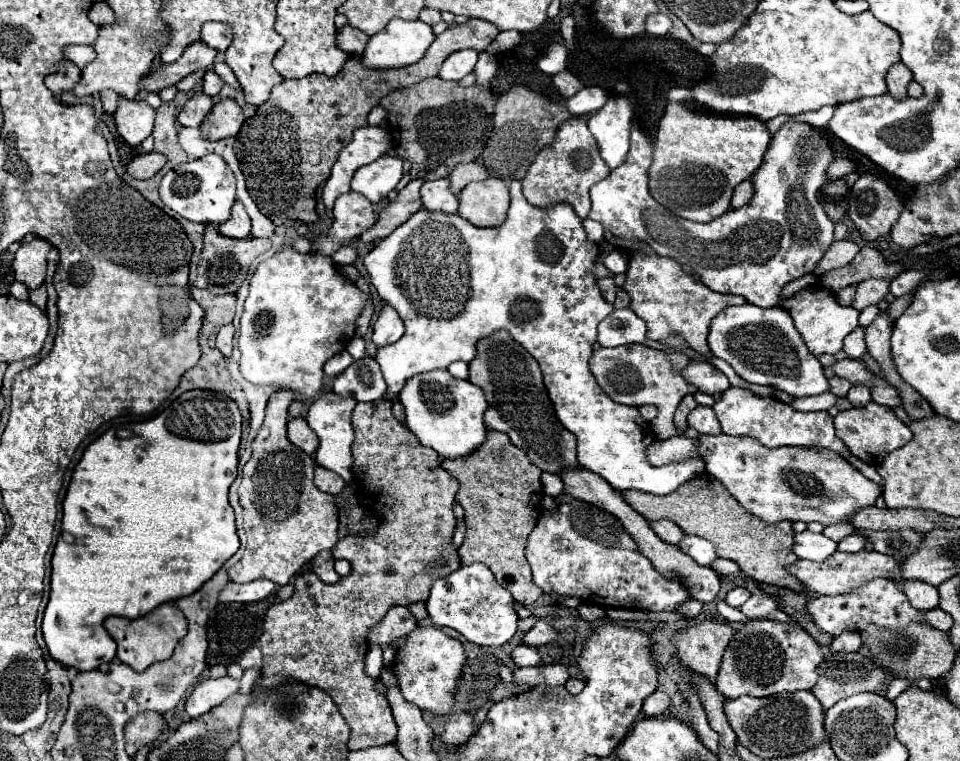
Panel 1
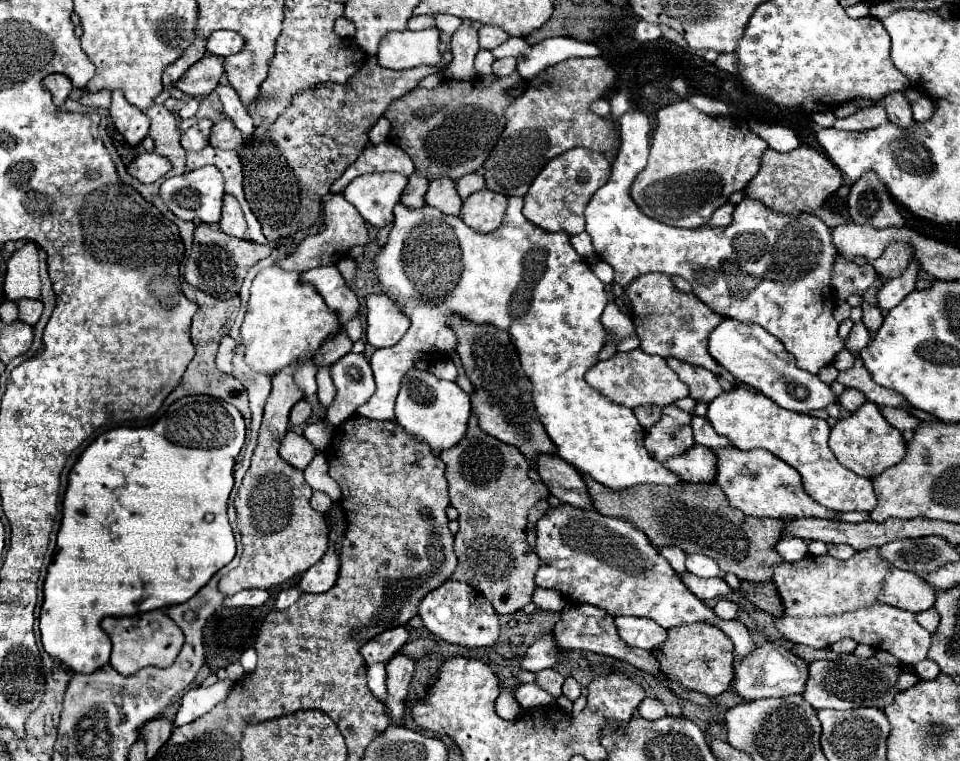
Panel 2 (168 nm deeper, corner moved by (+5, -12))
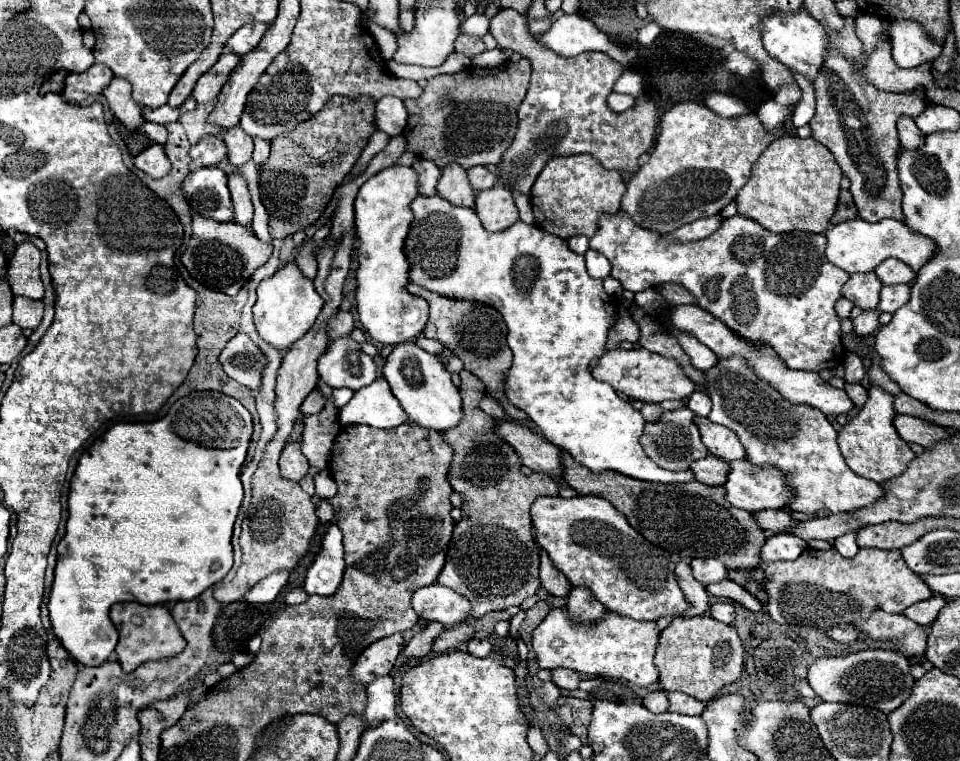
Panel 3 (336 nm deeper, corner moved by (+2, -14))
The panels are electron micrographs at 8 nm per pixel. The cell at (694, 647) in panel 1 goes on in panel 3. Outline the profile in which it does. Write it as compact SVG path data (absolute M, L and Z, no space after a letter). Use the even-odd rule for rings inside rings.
M680 616L660 632L654 664L660 672L662 688L678 690L696 700L710 702L724 686L730 686L740 678L744 648L734 626L726 626L712 616Z

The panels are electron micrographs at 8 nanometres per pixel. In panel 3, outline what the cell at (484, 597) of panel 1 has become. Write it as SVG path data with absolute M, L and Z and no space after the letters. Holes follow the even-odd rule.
M440 584L418 588L412 596L412 608L420 618L428 622L440 622L444 628L464 622L472 610L468 598Z

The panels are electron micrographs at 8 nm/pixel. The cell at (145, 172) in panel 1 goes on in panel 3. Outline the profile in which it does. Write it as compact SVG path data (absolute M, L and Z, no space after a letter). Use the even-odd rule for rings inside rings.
M152 144L134 158L134 166L150 178L164 178L170 172L170 160L160 144Z

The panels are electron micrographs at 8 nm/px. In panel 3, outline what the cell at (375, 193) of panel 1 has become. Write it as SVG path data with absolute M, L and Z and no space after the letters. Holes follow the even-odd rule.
M390 166L366 180L356 196L354 202L354 212L356 212L356 248L358 248L358 270L356 270L356 280L358 280L358 290L356 290L356 308L360 314L360 322L364 330L370 334L374 342L380 344L400 344L410 338L414 338L418 332L424 330L426 320L428 320L428 304L424 298L412 296L406 290L408 284L408 262L404 256L404 240L412 222L412 210L410 202L418 196L416 192L416 172L412 168L400 168L400 166Z

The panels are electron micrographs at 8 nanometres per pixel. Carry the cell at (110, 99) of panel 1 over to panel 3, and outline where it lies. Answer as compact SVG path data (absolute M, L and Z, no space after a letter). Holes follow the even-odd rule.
M94 64L86 72L68 74L68 80L66 80L62 96L68 102L82 104L82 102L86 102L92 96L102 94L102 90L110 84L112 78L114 76L112 76L110 68L104 68L102 64Z

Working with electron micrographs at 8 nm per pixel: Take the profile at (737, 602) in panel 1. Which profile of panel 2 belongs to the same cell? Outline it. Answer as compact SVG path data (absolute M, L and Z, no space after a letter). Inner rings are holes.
M719 600L713 610L715 610L715 614L717 614L719 618L725 618L725 620L737 618L737 604L733 604L733 602L729 602L729 600Z

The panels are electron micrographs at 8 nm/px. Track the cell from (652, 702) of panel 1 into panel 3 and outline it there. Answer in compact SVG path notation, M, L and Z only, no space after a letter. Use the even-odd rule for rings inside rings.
M650 692L644 696L644 706L650 712L664 712L668 710L668 698L664 692Z

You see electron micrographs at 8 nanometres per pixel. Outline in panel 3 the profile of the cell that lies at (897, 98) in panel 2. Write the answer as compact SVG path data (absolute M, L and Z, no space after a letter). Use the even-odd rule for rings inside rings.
M902 116L898 120L898 134L900 134L900 146L902 148L916 150L924 144L924 134L918 130L914 120L908 118L908 116Z

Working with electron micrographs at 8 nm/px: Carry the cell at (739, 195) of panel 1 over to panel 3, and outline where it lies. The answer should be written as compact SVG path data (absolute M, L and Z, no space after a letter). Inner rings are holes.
M720 214L710 216L710 218L700 218L700 220L694 220L692 224L684 224L684 228L678 228L676 232L666 234L664 238L672 240L672 242L690 242L690 240L708 238L710 234L714 234L720 228L722 220L724 218Z

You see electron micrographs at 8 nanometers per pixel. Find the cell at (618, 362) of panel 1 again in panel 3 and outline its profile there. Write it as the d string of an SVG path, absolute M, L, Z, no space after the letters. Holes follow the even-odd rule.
M644 348L634 350L610 350L604 354L604 358L598 360L598 364L592 370L592 376L600 382L608 382L616 392L624 394L630 400L640 402L664 402L664 400L684 400L694 390L696 384L684 376L682 368L674 364L676 360L668 360L664 356L656 356Z

